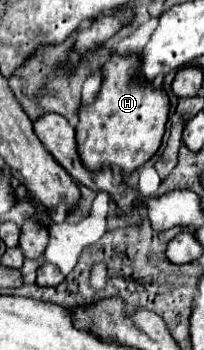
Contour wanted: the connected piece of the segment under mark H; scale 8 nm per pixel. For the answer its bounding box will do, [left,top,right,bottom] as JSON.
[77,55,169,175]

